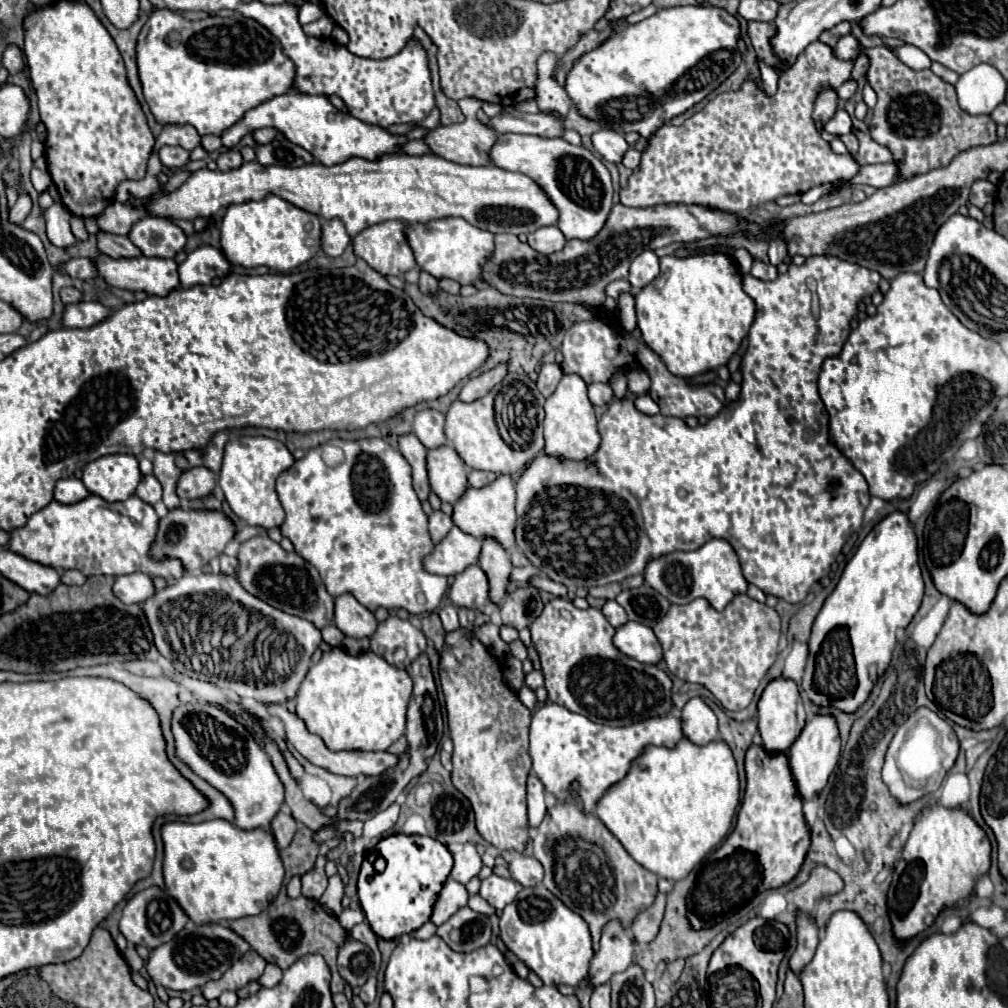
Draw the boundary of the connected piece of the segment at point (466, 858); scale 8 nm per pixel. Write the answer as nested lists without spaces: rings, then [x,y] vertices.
[[[464,843],[462,851],[454,853],[454,867],[450,877],[462,885],[466,885],[472,877],[476,877],[482,869],[482,859],[472,843]]]

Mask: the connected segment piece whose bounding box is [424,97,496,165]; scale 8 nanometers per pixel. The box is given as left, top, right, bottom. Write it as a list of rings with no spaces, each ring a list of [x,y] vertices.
[[[466,97],[466,99],[460,99],[458,105],[464,111],[466,121],[464,123],[452,123],[452,125],[438,125],[436,129],[428,131],[424,141],[428,143],[432,153],[436,153],[438,157],[444,157],[444,159],[448,159],[452,163],[488,165],[488,149],[492,147],[492,141],[496,141],[496,133],[492,133],[492,129],[488,129],[484,123],[480,123],[476,119],[476,109],[480,109],[482,103],[478,99]]]

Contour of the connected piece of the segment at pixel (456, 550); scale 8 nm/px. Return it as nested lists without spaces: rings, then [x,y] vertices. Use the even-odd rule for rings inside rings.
[[[452,527],[450,533],[438,541],[424,557],[424,569],[434,575],[456,575],[462,573],[468,565],[476,563],[476,557],[480,555],[480,539],[464,533],[458,527]]]

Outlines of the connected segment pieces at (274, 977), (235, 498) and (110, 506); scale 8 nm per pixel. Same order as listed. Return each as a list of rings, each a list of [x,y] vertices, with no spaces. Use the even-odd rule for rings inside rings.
[[[268,963],[264,973],[258,977],[258,983],[262,987],[272,987],[272,985],[276,985],[280,981],[280,977],[282,977],[282,969],[276,963]]]
[[[244,435],[234,441],[228,441],[224,447],[224,459],[222,469],[218,473],[218,485],[224,491],[226,503],[248,525],[260,525],[266,529],[280,527],[284,521],[284,509],[276,495],[276,477],[292,465],[294,457],[288,451],[288,447],[270,437],[262,435]],[[244,443],[244,445],[242,445]]]
[[[88,495],[86,499],[82,499],[78,503],[70,503],[70,505],[52,501],[50,505],[46,505],[38,513],[34,513],[24,527],[10,531],[8,549],[30,559],[30,561],[36,561],[40,565],[48,565],[54,569],[58,569],[58,567],[60,569],[78,569],[86,577],[90,577],[90,575],[114,575],[116,577],[116,575],[126,575],[126,573],[136,573],[136,571],[142,571],[148,577],[164,577],[164,579],[182,577],[184,567],[182,567],[180,559],[166,557],[162,561],[156,561],[150,557],[150,547],[156,539],[156,531],[158,531],[158,515],[156,515],[154,507],[140,501],[140,497],[130,495],[126,501],[106,503],[98,495]]]

